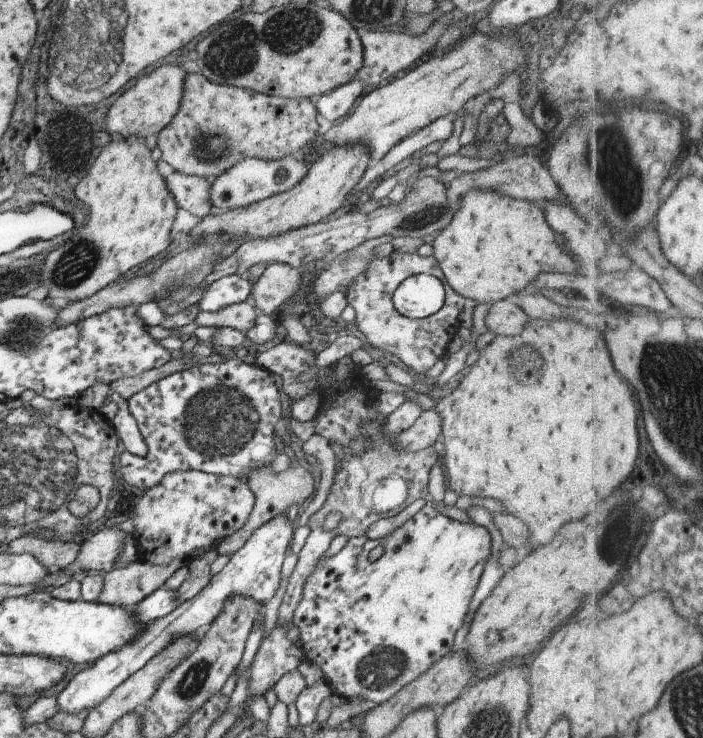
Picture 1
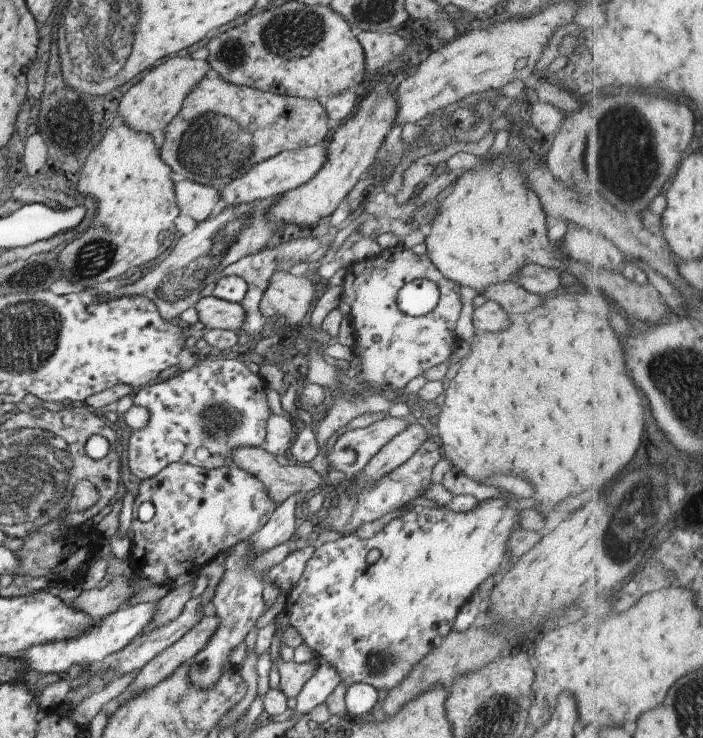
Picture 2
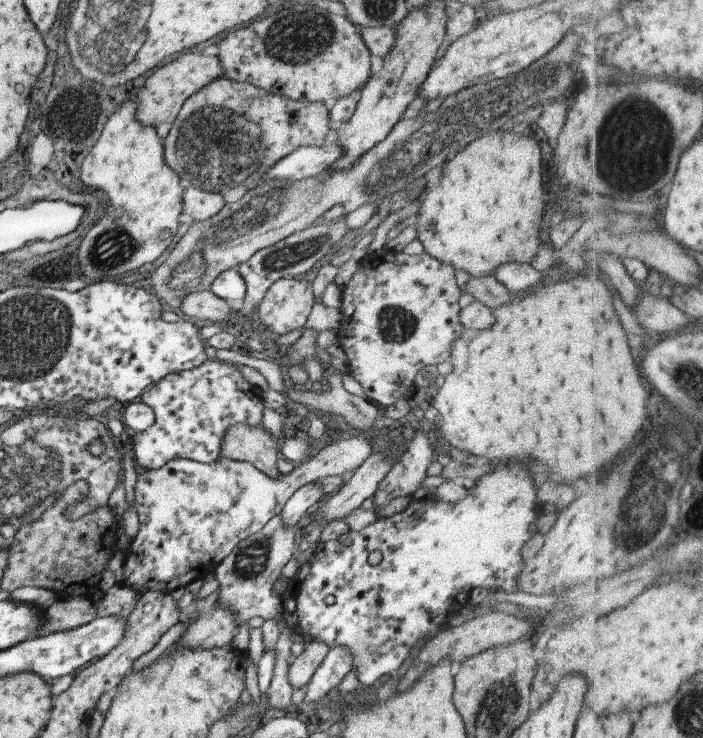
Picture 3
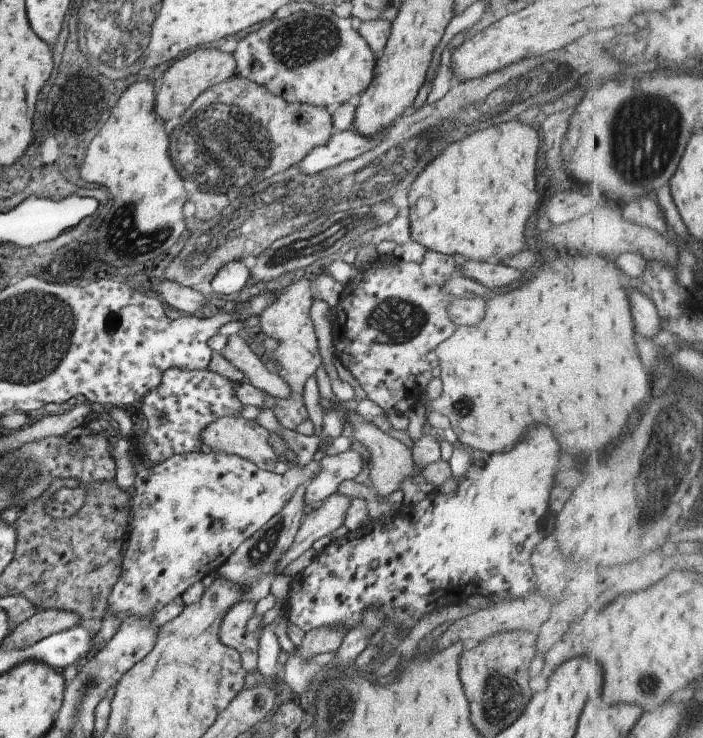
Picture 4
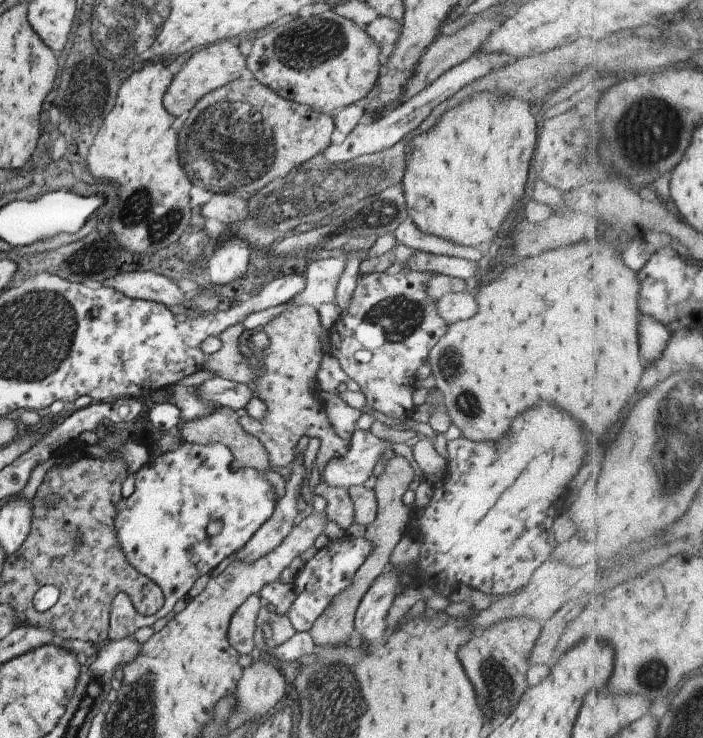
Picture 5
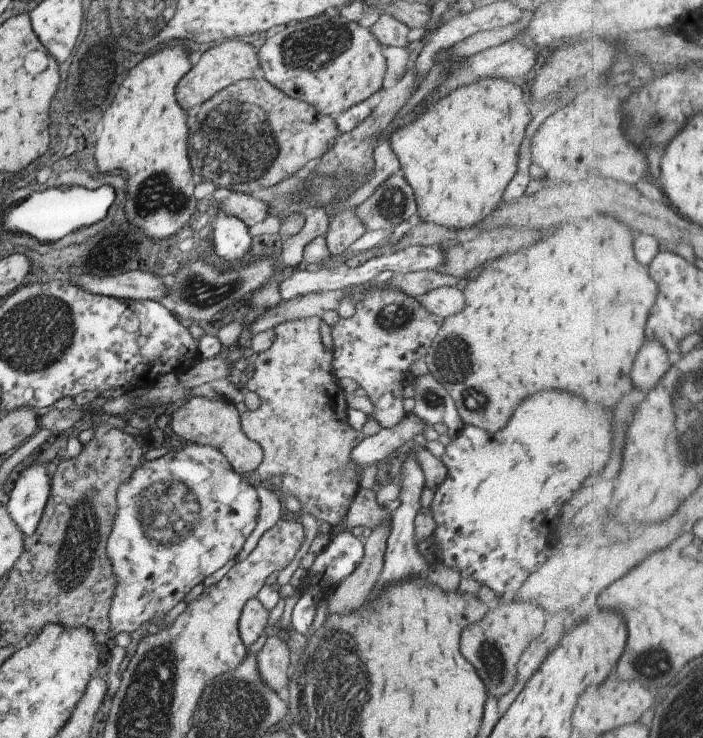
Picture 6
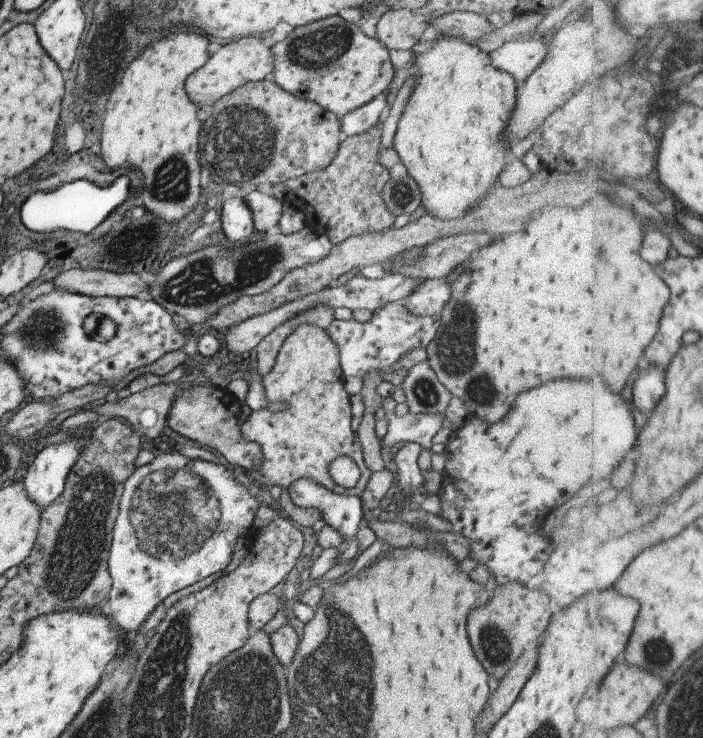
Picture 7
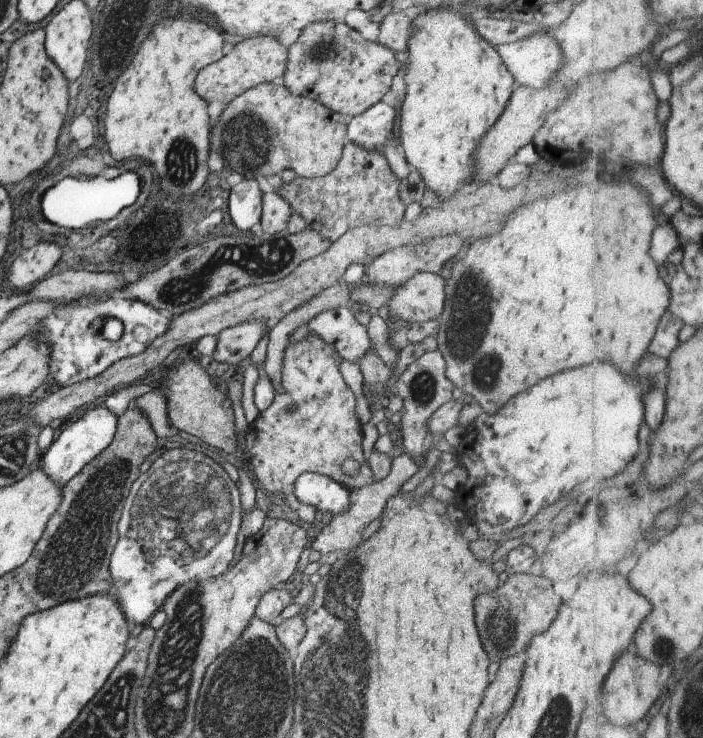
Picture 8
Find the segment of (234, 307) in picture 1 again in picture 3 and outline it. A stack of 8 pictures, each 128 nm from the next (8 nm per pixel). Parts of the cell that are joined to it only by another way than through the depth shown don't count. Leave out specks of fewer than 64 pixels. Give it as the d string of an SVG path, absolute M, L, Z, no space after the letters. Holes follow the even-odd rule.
M210 289L202 292L192 292L182 300L179 313L188 320L207 320L212 324L221 324L228 319L232 308L226 300L215 296Z

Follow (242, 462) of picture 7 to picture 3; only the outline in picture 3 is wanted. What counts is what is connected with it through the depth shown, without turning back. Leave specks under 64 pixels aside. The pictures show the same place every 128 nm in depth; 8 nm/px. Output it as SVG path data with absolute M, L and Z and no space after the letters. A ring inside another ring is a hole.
M234 424L224 434L220 453L226 459L250 462L266 476L278 478L282 476L277 468L278 443L277 438L264 430L263 424Z

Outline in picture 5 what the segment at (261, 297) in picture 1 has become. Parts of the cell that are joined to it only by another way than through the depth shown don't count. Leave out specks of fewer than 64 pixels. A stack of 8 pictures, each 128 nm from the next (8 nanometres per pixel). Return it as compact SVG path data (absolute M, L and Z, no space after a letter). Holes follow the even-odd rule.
M298 305L284 309L262 326L262 329L268 335L269 345L259 352L259 360L263 360L264 364L254 383L257 397L264 401L267 409L262 420L246 415L239 419L239 423L248 434L262 442L269 454L271 468L284 468L292 464L296 445L302 436L318 438L320 447L314 463L322 474L332 459L340 458L348 452L350 441L337 435L319 398L322 390L316 394L313 387L325 351L321 340L323 327L316 305Z

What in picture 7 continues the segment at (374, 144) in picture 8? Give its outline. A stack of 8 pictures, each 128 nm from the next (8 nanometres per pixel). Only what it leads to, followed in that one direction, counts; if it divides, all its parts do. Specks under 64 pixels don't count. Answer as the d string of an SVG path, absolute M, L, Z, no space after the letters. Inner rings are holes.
M382 92L374 100L370 100L368 104L348 112L340 120L343 137L361 135L376 127L378 123L382 123L389 109L387 98L388 92Z

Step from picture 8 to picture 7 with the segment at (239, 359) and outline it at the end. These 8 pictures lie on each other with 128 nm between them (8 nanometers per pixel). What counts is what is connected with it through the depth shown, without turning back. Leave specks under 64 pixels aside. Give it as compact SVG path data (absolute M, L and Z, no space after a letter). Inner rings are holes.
M388 273L384 277L377 279L369 279L358 275L349 280L344 284L344 286L328 286L319 293L310 293L304 298L293 300L291 303L284 303L276 310L271 310L266 314L250 317L244 322L230 327L227 330L226 335L221 336L221 342L223 348L229 350L228 353L240 358L245 358L245 356L254 350L255 346L258 346L258 344L262 342L262 339L266 338L274 328L284 324L284 322L290 320L293 316L316 306L318 303L324 303L325 305L334 307L335 309L344 307L350 308L350 310L354 311L359 308L367 308L368 310L376 311L381 306L395 302L403 302L414 288L418 286L420 281L422 281L422 279L413 279L412 277L401 275L400 273Z

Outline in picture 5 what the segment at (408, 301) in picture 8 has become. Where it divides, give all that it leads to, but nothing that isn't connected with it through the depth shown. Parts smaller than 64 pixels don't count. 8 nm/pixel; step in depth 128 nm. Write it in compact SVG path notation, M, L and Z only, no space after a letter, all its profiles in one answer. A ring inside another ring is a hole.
M472 291L461 293L448 293L435 301L438 314L447 322L452 324L466 320L477 311L477 302Z

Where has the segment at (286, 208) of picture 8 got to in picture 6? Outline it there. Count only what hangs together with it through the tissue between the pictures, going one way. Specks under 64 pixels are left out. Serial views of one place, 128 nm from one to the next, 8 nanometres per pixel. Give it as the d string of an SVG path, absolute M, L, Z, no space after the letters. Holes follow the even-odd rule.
M232 192L223 205L213 203L212 212L222 210L228 215L242 220L248 227L260 224L270 214L269 206L262 200L257 200L251 194Z

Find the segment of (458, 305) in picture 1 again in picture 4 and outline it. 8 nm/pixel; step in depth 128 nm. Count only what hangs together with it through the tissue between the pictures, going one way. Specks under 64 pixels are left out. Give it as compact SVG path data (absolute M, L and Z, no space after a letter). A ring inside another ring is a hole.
M427 251L422 262L402 262L394 256L378 259L359 273L354 272L356 278L345 285L336 307L336 319L332 321L335 357L359 382L366 397L386 414L408 415L422 396L416 377L439 366L436 348L456 330L447 310L453 297L442 290L444 282L450 280L455 272L453 256Z

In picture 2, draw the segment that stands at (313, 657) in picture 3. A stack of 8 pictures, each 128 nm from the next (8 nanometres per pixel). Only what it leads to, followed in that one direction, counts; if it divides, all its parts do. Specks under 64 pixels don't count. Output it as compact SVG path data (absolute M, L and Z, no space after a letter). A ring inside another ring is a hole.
M316 657L310 662L302 662L302 664L297 664L294 661L285 662L279 659L275 662L275 666L280 672L279 688L284 692L287 699L297 698L304 684L312 678L319 668Z

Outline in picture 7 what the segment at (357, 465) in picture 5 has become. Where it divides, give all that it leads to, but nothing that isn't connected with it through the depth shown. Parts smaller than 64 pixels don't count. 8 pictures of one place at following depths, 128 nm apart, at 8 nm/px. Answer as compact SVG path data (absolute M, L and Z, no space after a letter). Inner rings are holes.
M391 412L388 418L388 432L381 440L381 448L384 445L393 446L397 442L418 443L423 448L433 445L432 438L442 428L442 413L423 413L415 415L407 413L401 417Z

